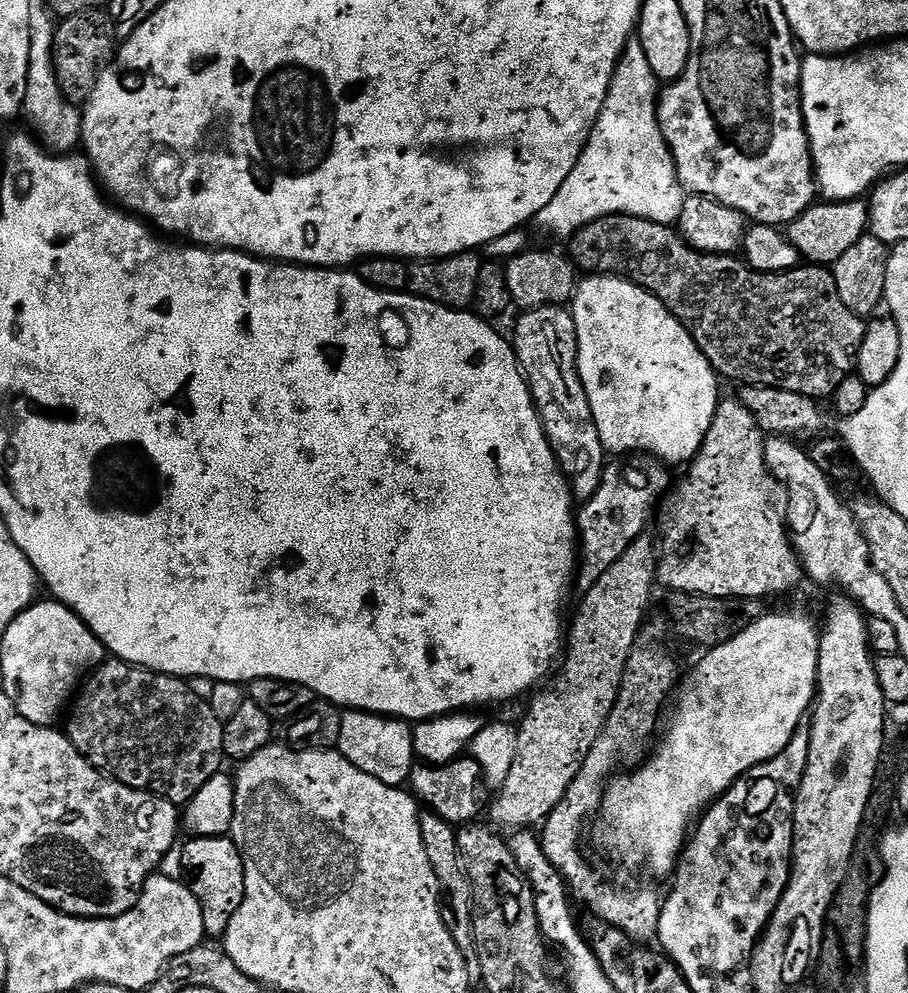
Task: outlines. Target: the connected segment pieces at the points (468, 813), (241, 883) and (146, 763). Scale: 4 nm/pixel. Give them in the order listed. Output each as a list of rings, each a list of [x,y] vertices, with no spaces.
[[[457,758],[448,764],[413,763],[410,788],[427,811],[438,814],[438,818],[453,826],[479,821],[480,811],[483,808],[485,811],[490,804],[490,789],[484,782],[482,766],[471,758]]]
[[[225,836],[195,837],[183,845],[183,875],[190,885],[194,898],[202,906],[202,922],[205,937],[222,938],[230,926],[230,918],[238,914],[238,906],[244,901],[246,882],[244,881],[244,859],[238,846]]]
[[[108,658],[83,681],[71,708],[72,721],[69,722],[68,728],[66,727],[66,735],[94,768],[103,772],[105,777],[114,779],[127,788],[135,788],[138,792],[151,792],[153,796],[160,796],[174,805],[185,806],[190,803],[202,786],[205,786],[206,782],[221,771],[220,763],[225,763],[226,757],[222,746],[224,721],[216,717],[214,710],[206,700],[198,698],[197,694],[190,690],[188,680],[179,676],[168,676],[165,672],[153,672],[151,668],[139,668],[136,664],[128,664],[124,660]]]

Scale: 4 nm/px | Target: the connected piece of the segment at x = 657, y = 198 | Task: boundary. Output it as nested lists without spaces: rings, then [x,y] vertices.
[[[633,38],[620,54],[598,122],[574,170],[570,170],[570,178],[536,216],[535,227],[545,228],[552,236],[571,238],[582,226],[603,216],[637,216],[669,226],[679,221],[686,193],[660,129],[657,99],[656,75],[650,70],[646,50]]]

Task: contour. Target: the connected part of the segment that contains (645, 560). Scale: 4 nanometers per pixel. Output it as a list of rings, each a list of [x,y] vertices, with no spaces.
[[[639,536],[628,547],[626,554],[622,554],[622,558],[618,558],[618,562],[614,562],[614,566],[610,566],[610,570],[606,570],[606,574],[602,574],[598,582],[594,582],[592,589],[583,593],[581,600],[584,601],[581,602],[572,625],[569,628],[567,625],[566,628],[566,651],[559,665],[560,673],[558,668],[555,673],[556,681],[545,692],[537,691],[531,697],[532,705],[529,706],[524,721],[516,728],[516,749],[514,762],[510,765],[510,774],[506,774],[506,782],[495,793],[490,804],[493,820],[491,823],[497,829],[531,829],[533,826],[543,825],[558,806],[558,802],[562,802],[566,790],[570,790],[570,782],[574,782],[578,770],[582,770],[586,754],[590,754],[594,742],[598,742],[598,734],[602,734],[616,705],[626,662],[632,649],[636,647],[638,634],[649,615],[647,612],[648,603],[652,600],[652,587],[657,587],[658,584],[658,544],[655,539],[651,540],[650,536]]]

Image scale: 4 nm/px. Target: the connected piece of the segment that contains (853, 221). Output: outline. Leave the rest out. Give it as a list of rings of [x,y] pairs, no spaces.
[[[864,198],[813,203],[797,220],[786,225],[788,241],[809,265],[834,266],[838,258],[842,258],[842,254],[869,231],[868,205],[869,201]]]

